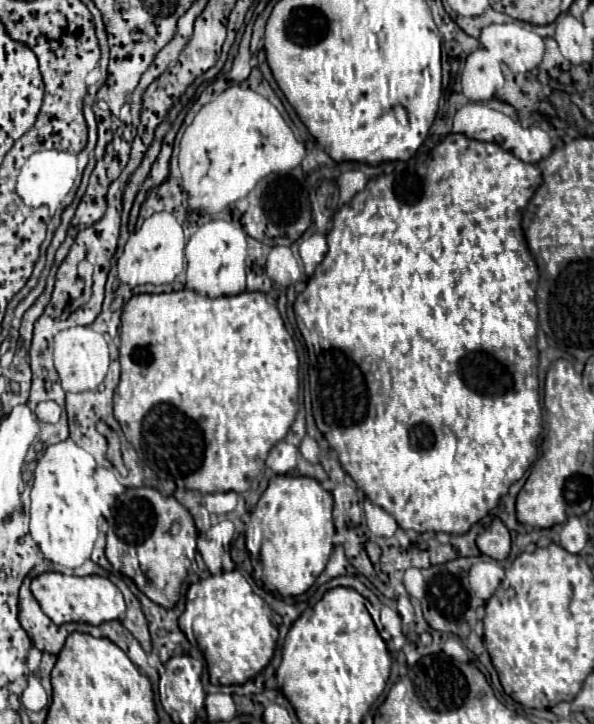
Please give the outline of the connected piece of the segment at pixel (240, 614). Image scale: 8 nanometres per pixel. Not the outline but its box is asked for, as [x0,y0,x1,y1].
[179,572,278,685]

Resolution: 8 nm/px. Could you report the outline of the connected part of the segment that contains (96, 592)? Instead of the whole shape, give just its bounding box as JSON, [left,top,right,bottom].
[30,572,126,626]

